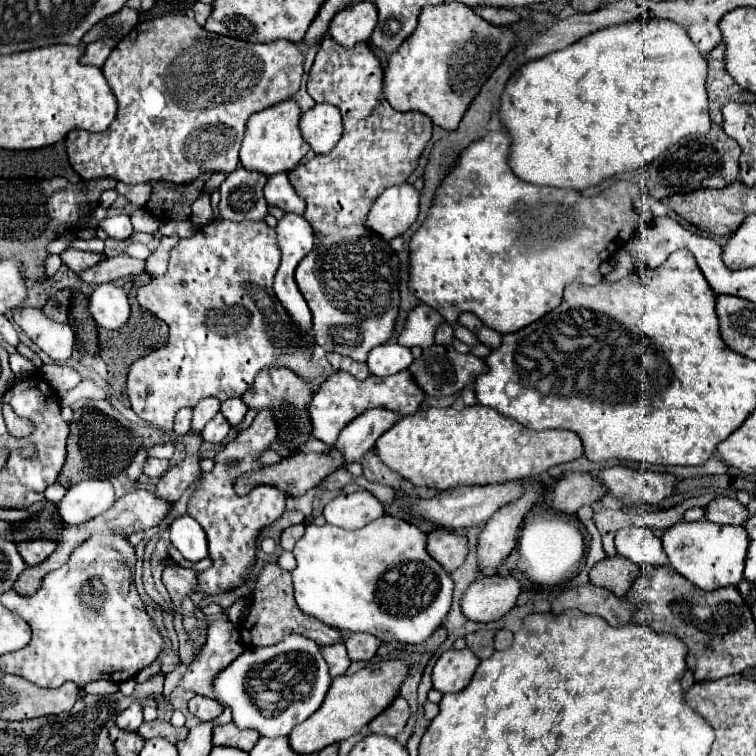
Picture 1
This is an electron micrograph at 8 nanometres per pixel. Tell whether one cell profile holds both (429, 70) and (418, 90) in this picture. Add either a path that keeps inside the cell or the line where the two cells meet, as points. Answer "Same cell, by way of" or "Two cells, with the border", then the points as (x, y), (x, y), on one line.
Same cell, by way of (429, 82)

